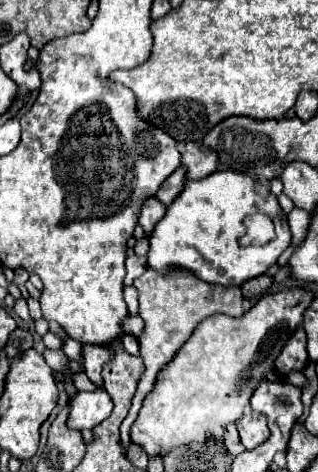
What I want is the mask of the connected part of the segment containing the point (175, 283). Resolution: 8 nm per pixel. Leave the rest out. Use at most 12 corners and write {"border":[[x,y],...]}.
{"border":[[148,268],[134,280],[146,372],[120,424],[130,444],[154,378],[212,314],[242,316],[238,286]]}

